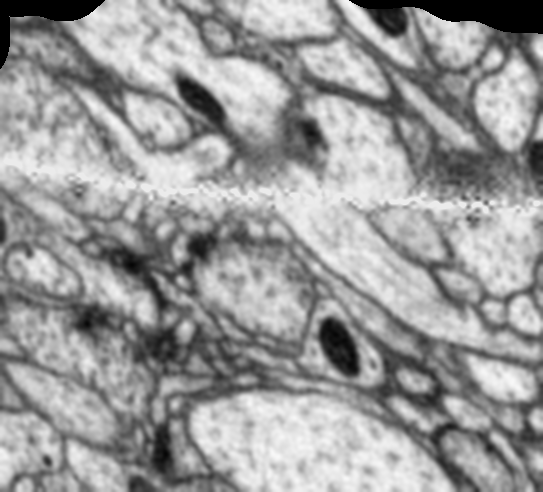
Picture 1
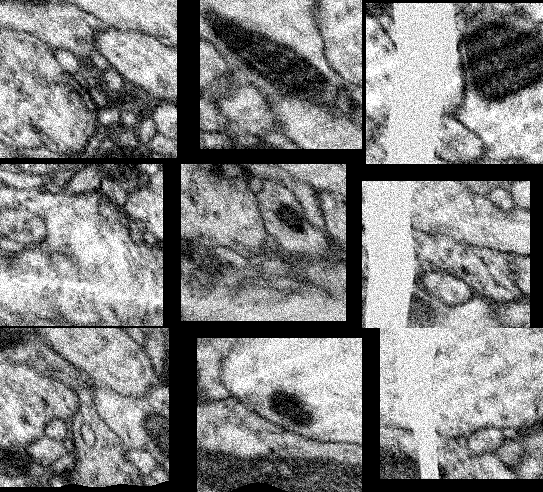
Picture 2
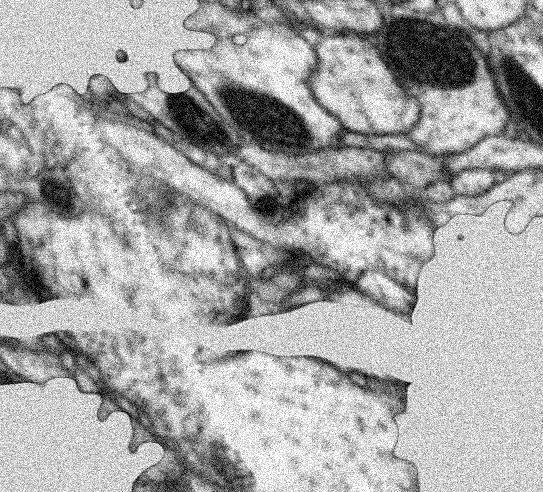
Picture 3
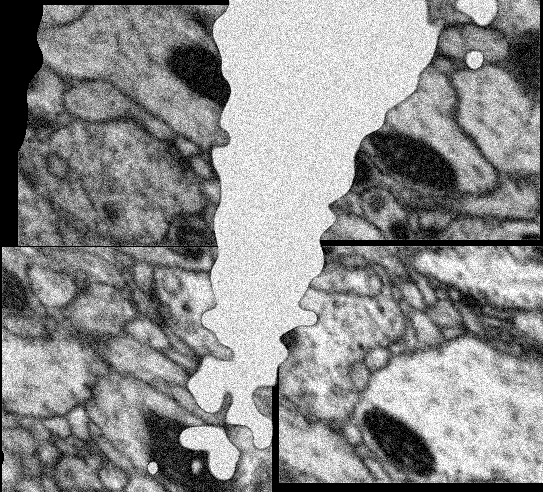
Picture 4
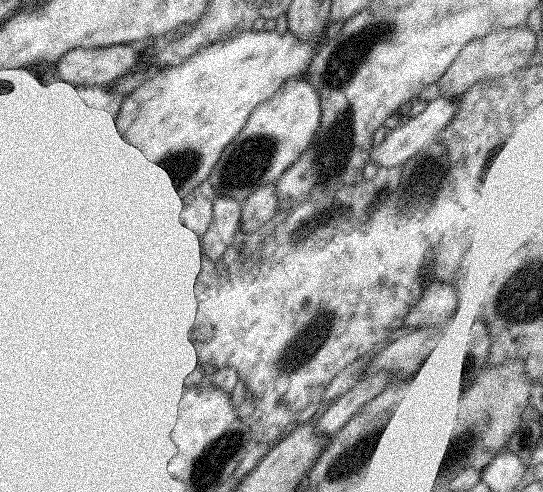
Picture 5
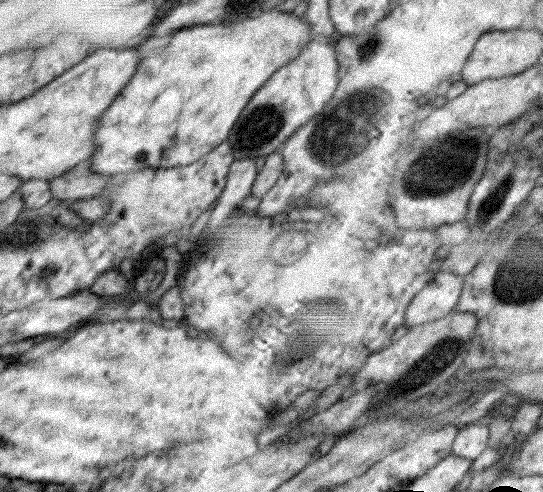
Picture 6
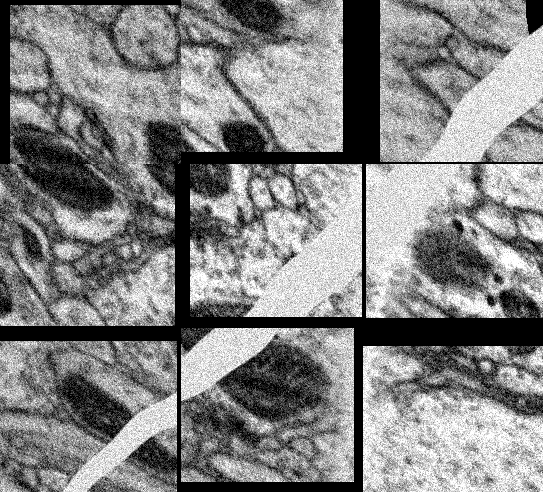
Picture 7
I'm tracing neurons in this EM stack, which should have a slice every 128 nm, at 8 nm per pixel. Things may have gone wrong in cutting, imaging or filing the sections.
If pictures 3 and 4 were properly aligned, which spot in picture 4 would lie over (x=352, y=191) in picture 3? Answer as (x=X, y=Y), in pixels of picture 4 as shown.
(x=479, y=225)

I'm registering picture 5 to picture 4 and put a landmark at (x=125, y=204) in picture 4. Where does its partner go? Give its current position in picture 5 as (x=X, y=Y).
(x=485, y=144)

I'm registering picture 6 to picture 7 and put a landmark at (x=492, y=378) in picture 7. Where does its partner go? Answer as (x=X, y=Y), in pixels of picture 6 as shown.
(x=62, y=318)

